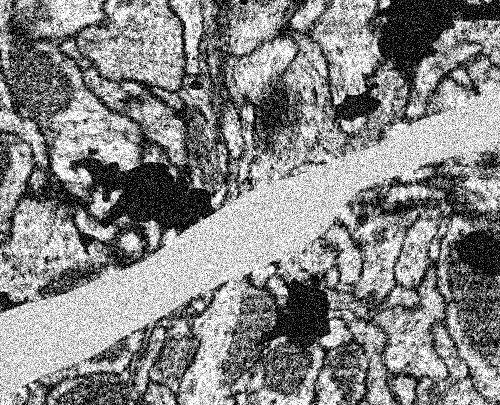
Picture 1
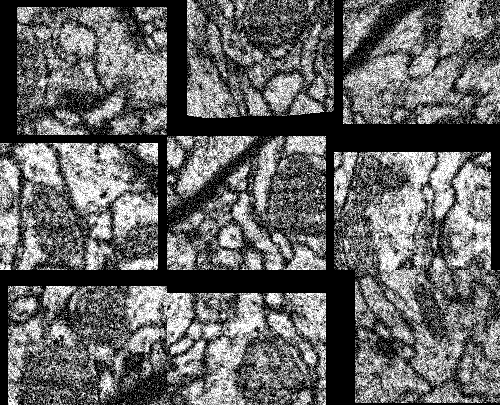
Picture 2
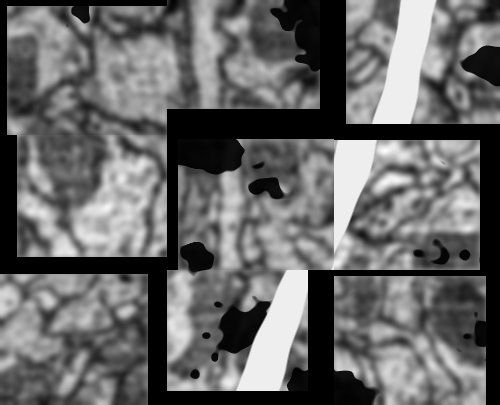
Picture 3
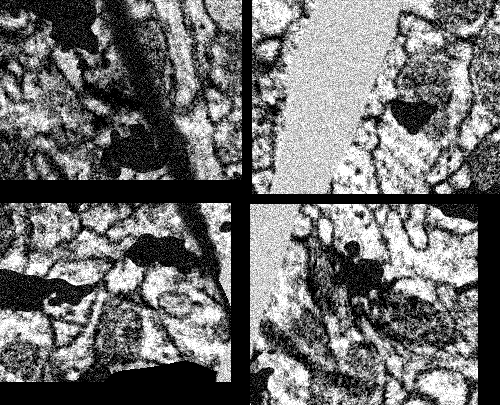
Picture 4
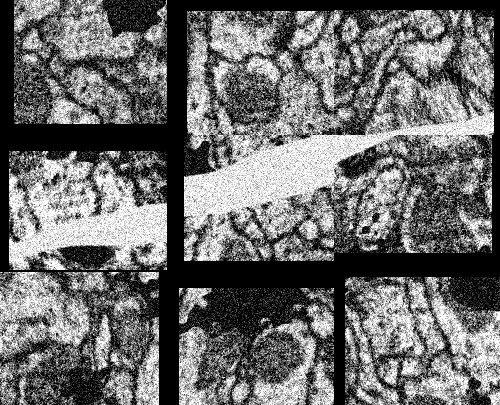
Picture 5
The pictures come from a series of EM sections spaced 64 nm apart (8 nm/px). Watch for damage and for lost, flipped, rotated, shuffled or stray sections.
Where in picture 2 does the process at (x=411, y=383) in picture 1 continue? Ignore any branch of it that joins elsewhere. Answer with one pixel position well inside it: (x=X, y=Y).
(x=100, y=228)

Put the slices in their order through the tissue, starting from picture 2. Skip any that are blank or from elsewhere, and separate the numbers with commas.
2, 4, 3, 5, 1

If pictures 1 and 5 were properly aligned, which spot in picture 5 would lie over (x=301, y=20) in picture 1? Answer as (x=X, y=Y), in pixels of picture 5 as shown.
(x=294, y=50)

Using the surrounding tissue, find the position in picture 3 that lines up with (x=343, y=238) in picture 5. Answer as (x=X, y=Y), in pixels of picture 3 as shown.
(x=373, y=309)

